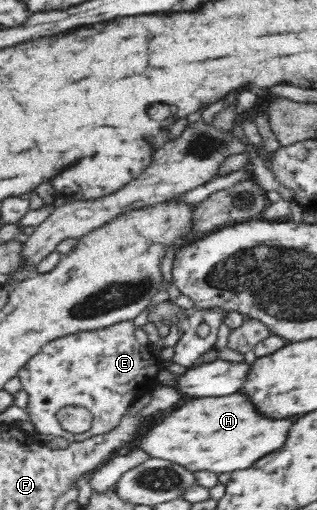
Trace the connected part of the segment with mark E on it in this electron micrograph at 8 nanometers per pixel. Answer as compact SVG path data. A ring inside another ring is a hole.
M122 322L115 323L114 326L107 327L104 330L84 331L84 333L80 333L78 335L66 335L65 337L53 340L50 343L46 343L46 345L42 346L42 349L36 355L32 356L32 359L29 359L26 362L26 365L24 365L24 367L18 371L17 376L20 378L22 389L28 392L28 407L26 407L24 410L30 421L32 421L32 423L35 425L35 429L38 431L38 433L65 437L68 441L72 442L81 442L85 439L94 437L95 435L110 433L113 429L116 429L116 427L120 425L121 419L127 414L128 408L137 399L140 399L140 397L146 393L151 393L157 387L157 375L161 371L162 361L158 359L158 357L153 353L150 345L143 345L138 343L135 335L137 329L138 327L136 327L134 323ZM69 405L80 405L82 407L87 407L94 414L91 428L87 432L70 433L61 426L57 418L57 413L60 411L60 409L62 409L62 407Z

